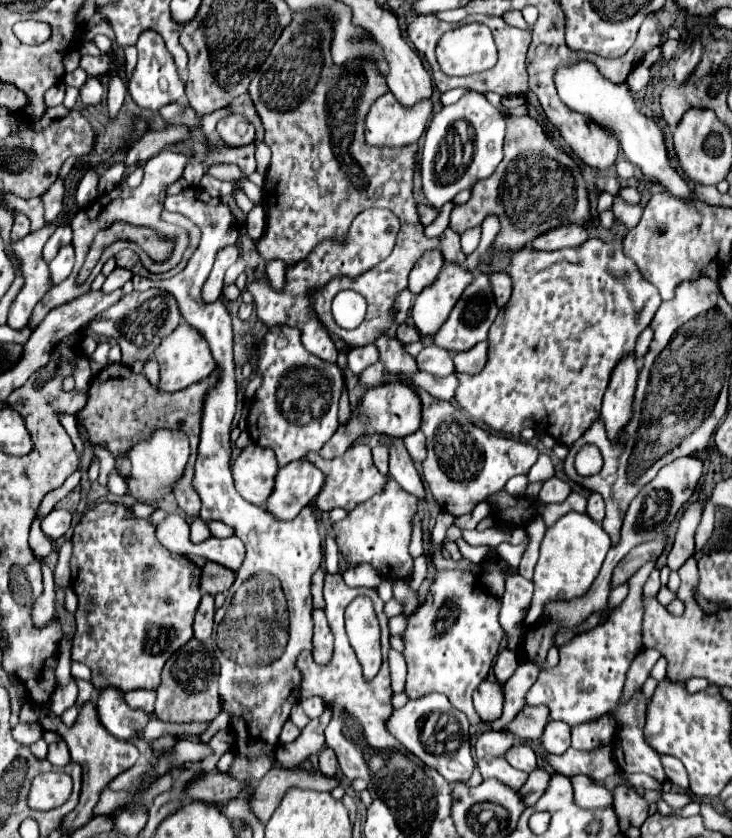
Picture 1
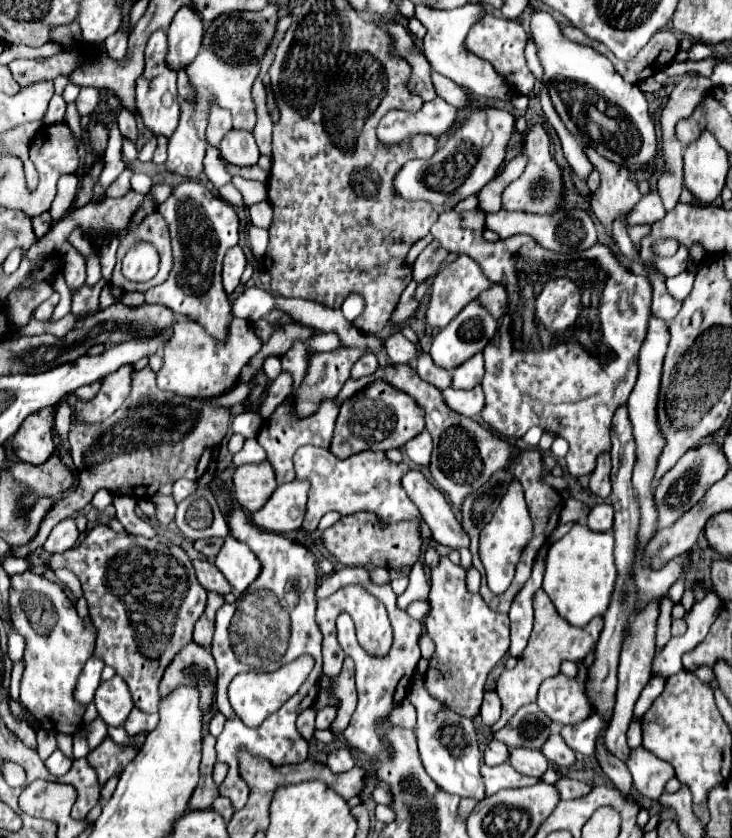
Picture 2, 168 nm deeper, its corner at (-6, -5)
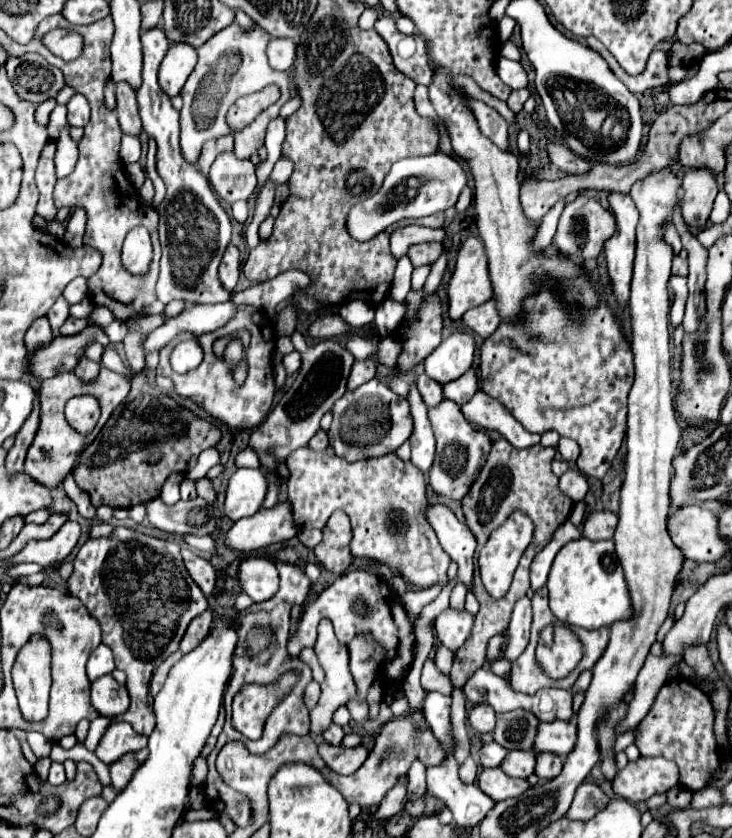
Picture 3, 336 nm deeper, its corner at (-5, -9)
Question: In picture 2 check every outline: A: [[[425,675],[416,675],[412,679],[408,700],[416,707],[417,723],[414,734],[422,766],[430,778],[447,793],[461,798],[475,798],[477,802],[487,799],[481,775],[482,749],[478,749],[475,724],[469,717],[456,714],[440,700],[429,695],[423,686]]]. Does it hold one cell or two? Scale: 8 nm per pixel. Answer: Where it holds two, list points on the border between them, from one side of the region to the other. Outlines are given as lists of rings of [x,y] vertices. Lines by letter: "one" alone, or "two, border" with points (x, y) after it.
A: one

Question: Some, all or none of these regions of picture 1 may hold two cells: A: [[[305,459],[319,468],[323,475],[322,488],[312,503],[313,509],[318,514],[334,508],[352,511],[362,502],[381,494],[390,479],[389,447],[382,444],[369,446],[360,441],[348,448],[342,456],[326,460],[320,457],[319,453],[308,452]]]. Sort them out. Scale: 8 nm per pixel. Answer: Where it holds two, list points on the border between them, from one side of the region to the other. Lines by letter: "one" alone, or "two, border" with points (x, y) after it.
A: two, border (372, 446), (370, 453), (373, 464), (380, 472), (388, 475)

